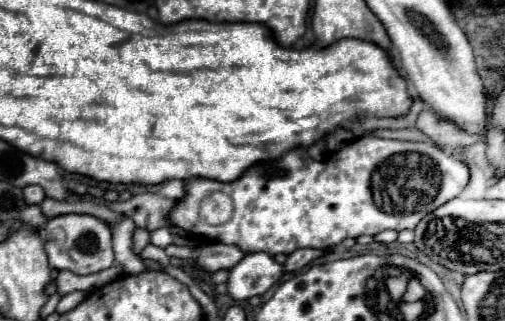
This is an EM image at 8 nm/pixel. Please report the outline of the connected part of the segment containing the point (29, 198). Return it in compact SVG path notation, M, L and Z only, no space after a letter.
M29 185L29 187L25 187L23 189L23 195L25 195L25 201L29 203L29 205L41 205L41 201L43 201L43 197L45 197L45 191L39 187L39 185Z

